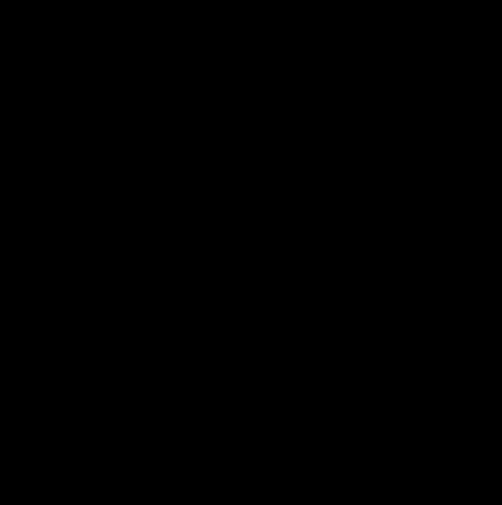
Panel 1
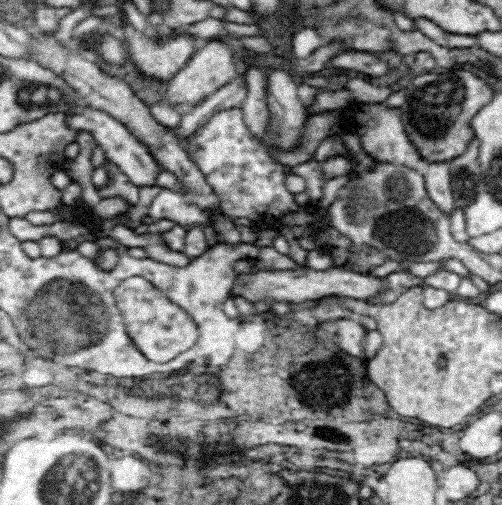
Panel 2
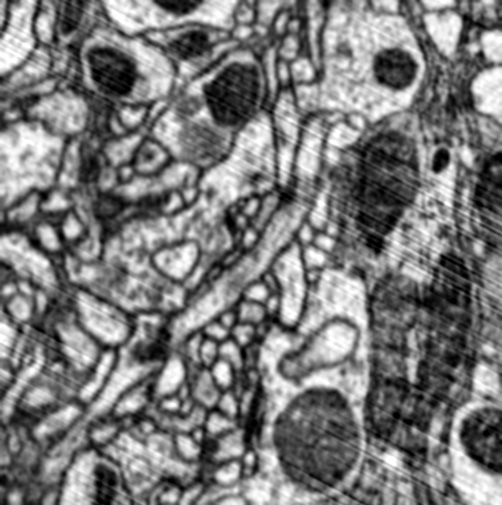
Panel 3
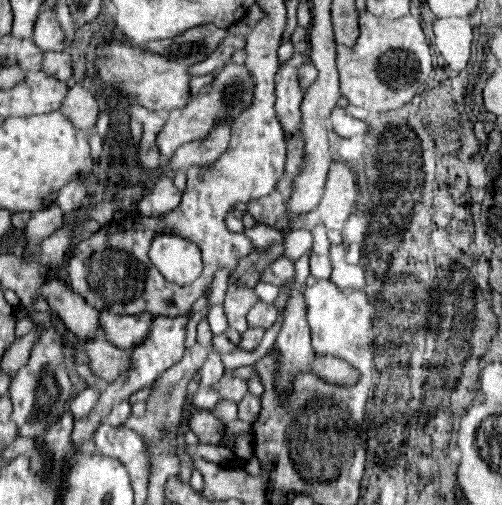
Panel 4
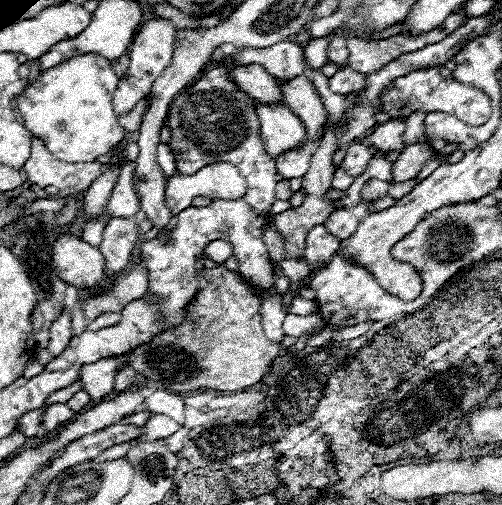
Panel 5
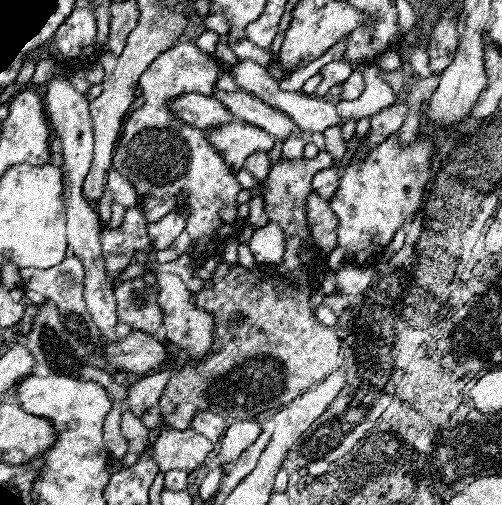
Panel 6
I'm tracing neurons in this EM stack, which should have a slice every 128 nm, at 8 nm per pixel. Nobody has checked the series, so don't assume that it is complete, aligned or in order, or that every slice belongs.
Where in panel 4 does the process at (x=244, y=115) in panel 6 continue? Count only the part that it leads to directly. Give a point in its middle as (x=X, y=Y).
(x=106, y=362)

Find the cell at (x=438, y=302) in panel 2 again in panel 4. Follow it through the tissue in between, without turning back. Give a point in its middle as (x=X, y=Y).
(x=307, y=73)

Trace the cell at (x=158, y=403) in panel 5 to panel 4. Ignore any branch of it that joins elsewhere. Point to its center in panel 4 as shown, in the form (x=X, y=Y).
(x=342, y=125)

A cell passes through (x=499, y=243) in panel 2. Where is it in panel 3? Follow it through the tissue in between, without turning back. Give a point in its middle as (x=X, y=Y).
(x=244, y=15)

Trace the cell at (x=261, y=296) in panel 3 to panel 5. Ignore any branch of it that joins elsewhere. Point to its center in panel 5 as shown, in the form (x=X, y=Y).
(x=296, y=269)

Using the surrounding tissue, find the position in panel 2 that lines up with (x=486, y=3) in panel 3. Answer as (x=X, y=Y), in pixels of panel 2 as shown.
(x=500, y=488)

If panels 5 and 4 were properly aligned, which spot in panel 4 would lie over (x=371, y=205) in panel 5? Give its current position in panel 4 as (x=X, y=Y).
(x=261, y=381)

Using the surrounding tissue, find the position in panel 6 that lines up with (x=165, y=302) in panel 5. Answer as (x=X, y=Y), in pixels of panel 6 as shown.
(x=201, y=339)

